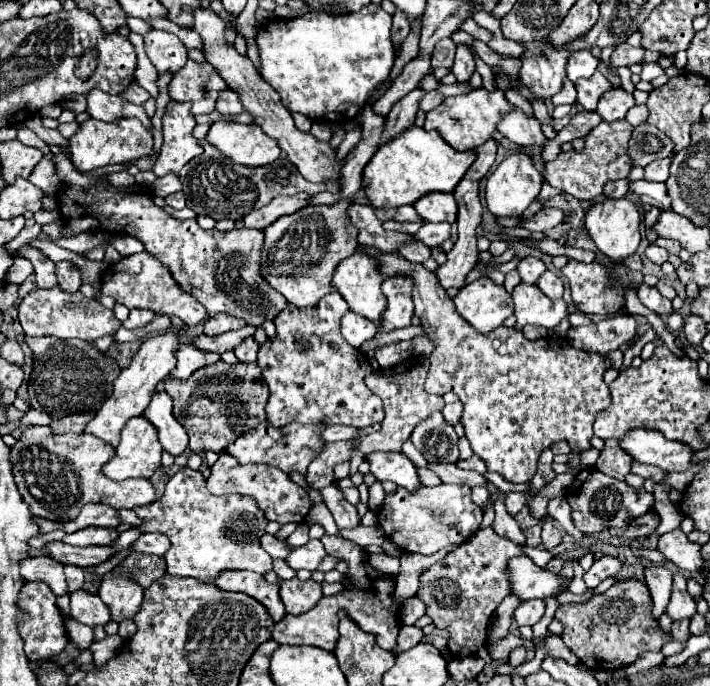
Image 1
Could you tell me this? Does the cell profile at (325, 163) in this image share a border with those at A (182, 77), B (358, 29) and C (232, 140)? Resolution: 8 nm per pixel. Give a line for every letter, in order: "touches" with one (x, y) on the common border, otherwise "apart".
A: touches (217, 73)
B: touches (274, 90)
C: touches (268, 134)

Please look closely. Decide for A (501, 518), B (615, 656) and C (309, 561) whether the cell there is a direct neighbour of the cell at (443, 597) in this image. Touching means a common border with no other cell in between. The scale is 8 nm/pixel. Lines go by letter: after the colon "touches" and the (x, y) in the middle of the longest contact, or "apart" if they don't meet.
A: touches (506, 536)
B: apart
C: apart

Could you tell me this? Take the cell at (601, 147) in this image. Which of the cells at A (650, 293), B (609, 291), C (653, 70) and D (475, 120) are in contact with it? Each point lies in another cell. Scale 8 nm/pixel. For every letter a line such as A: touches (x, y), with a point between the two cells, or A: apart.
A: apart
B: apart
C: apart
D: apart

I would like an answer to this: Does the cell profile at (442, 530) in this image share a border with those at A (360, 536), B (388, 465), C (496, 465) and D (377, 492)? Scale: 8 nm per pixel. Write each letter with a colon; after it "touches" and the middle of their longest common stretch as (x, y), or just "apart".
A: touches (382, 530)
B: touches (408, 490)
C: apart
D: touches (382, 503)

